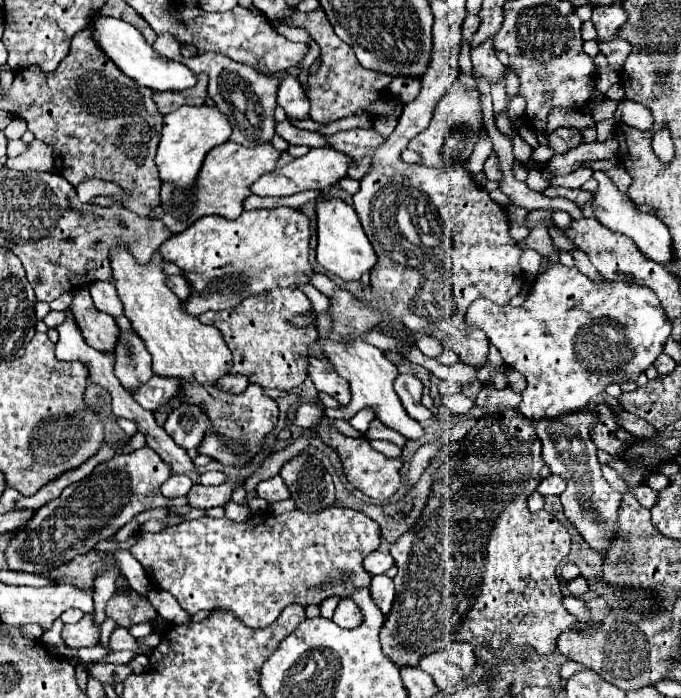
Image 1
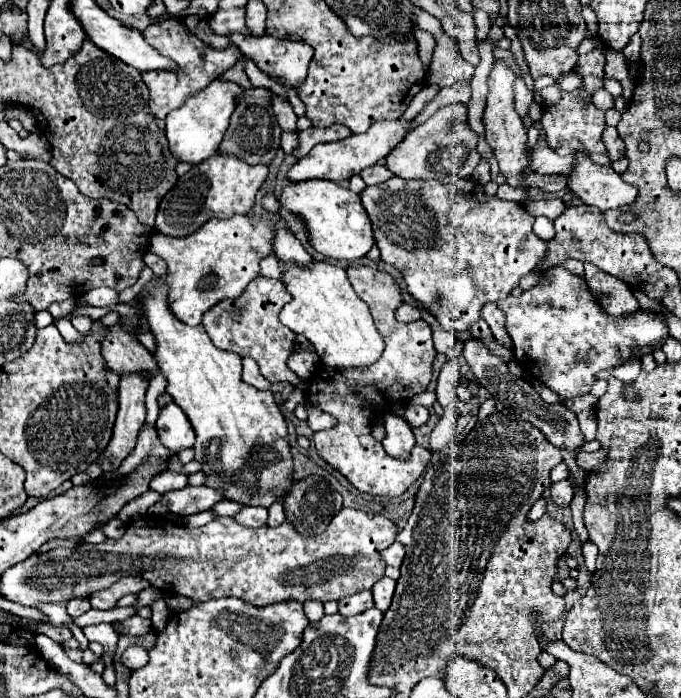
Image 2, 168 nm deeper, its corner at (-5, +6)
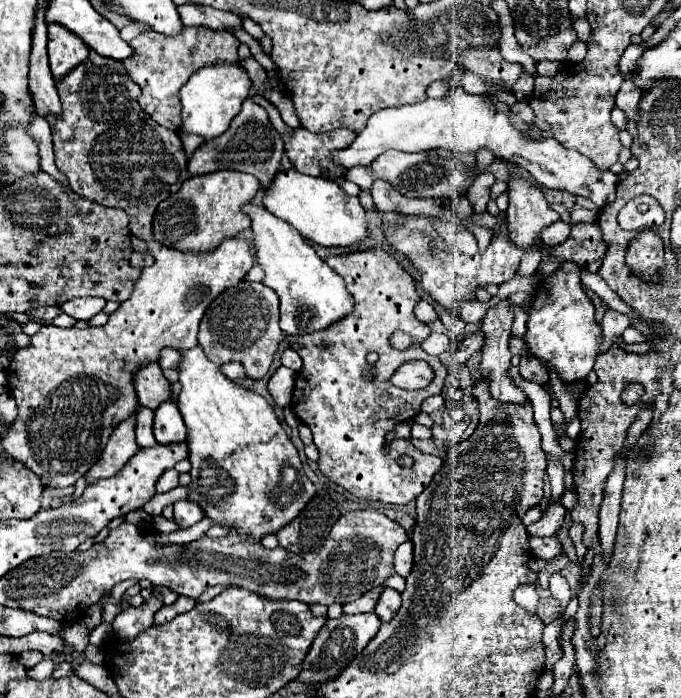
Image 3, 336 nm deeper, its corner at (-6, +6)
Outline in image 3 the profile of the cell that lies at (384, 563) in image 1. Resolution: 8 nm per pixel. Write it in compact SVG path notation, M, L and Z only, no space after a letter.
M407 541L395 551L395 571L401 577L407 577L413 567L413 543Z

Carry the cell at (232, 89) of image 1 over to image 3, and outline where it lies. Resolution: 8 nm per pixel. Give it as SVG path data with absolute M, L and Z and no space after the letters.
M247 99L243 103L241 113L231 121L229 129L223 135L203 143L191 155L189 173L191 175L205 175L205 173L221 171L221 169L253 173L259 179L261 187L265 189L279 171L281 155L283 155L283 141L281 141L281 135L271 127L271 123L267 119L267 111L263 111L263 107L259 107L259 105L251 103L251 99Z

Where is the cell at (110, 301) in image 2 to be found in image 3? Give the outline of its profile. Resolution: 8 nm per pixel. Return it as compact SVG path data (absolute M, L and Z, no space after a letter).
M77 297L77 299L71 299L71 301L63 303L59 309L61 309L63 313L67 313L69 317L77 319L77 321L89 321L89 319L95 317L103 307L105 307L105 299Z

